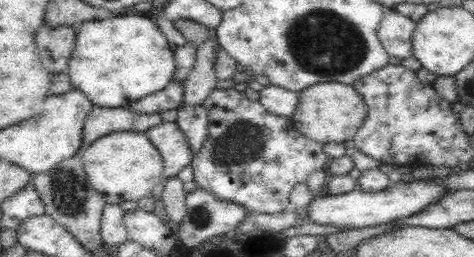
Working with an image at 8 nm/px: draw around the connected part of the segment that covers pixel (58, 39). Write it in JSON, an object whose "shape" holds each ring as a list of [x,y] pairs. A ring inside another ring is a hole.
{"shape":[[[42,24],[34,34],[42,66],[51,73],[66,72],[75,47],[76,27]]]}

